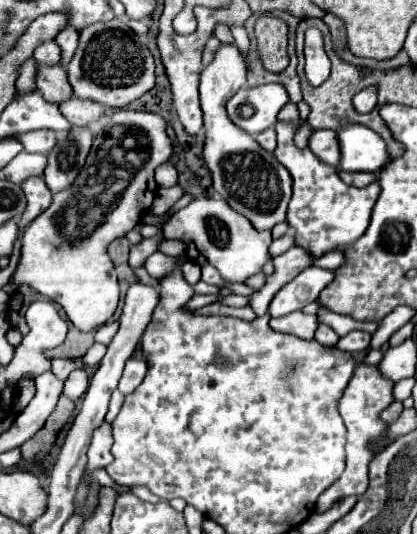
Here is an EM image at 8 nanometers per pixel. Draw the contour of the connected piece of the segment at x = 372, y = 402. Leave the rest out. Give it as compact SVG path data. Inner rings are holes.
M358 365L358 369L354 371L354 377L350 379L342 399L340 399L340 415L344 419L344 425L348 429L348 443L346 443L346 471L342 473L342 477L330 485L316 501L315 512L323 513L330 509L336 501L348 497L348 495L362 495L368 489L368 463L386 447L390 445L394 439L390 439L386 435L388 431L388 423L384 423L380 419L380 413L384 411L392 402L394 397L392 389L394 382L384 379L376 365ZM376 447L376 449L370 449Z

